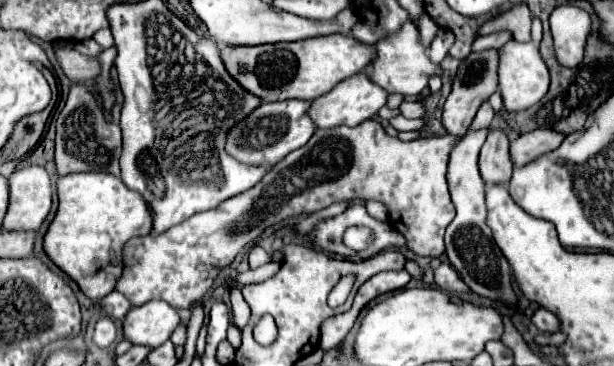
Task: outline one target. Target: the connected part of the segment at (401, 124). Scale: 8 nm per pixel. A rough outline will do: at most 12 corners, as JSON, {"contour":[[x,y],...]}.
{"contour":[[402,114],[390,120],[398,132],[420,130],[422,120],[408,120]]}

